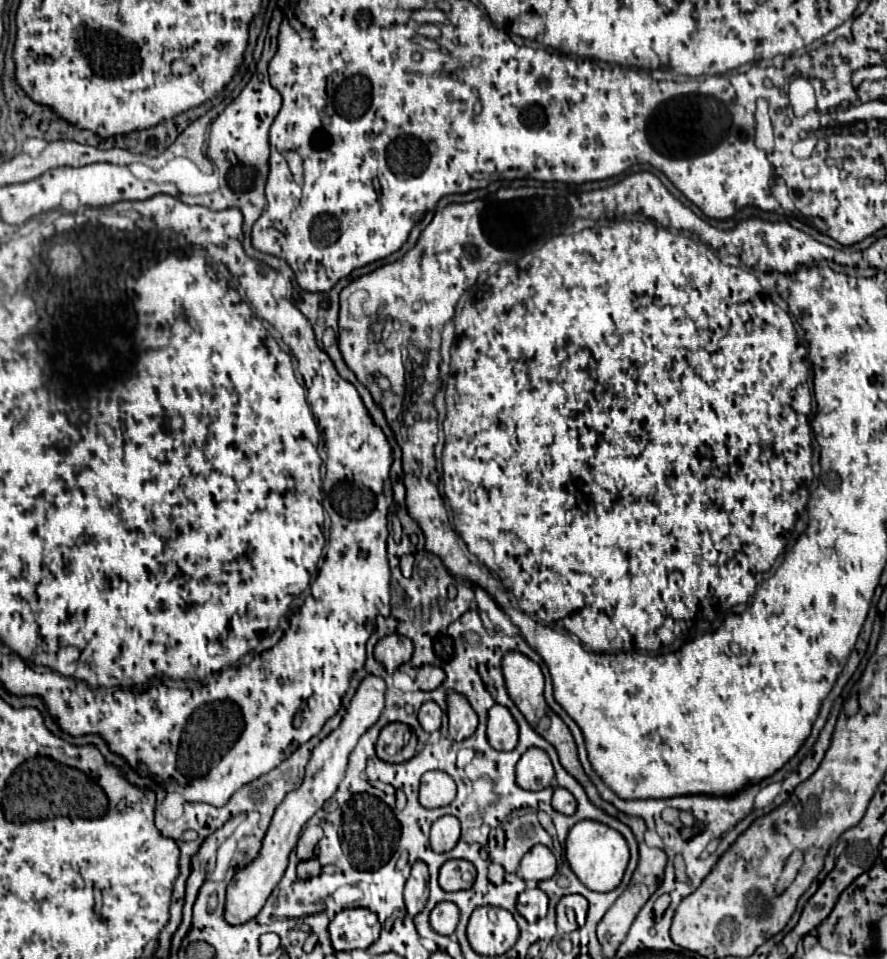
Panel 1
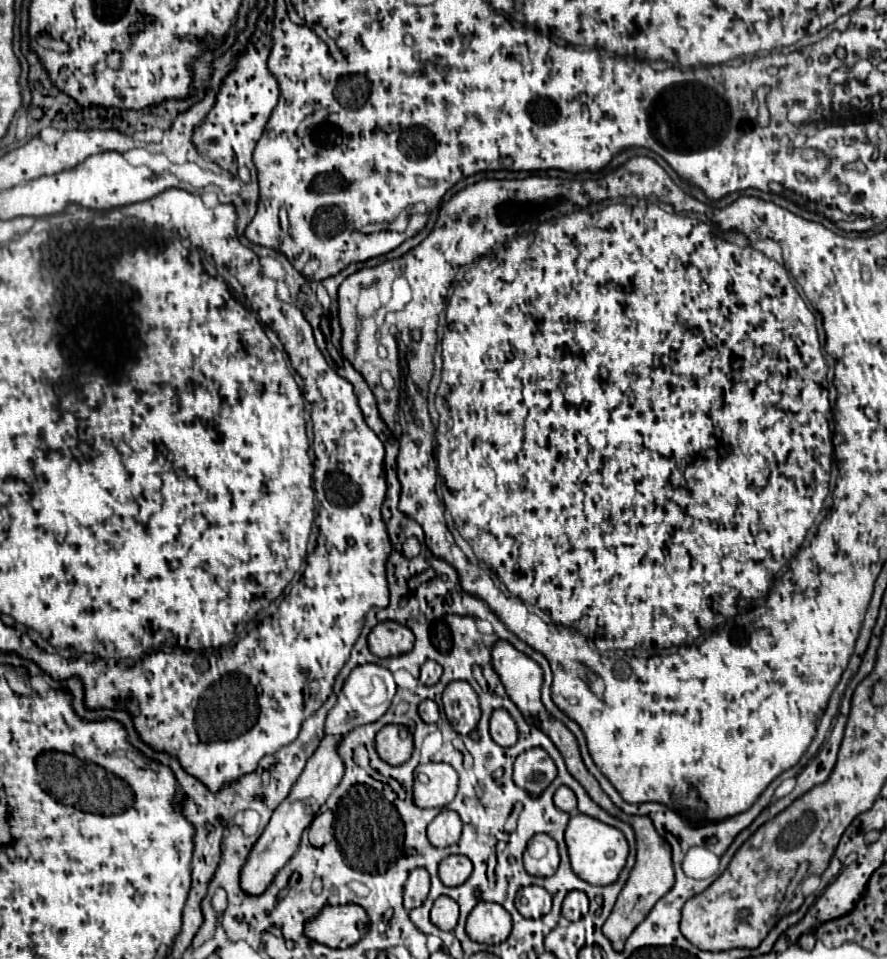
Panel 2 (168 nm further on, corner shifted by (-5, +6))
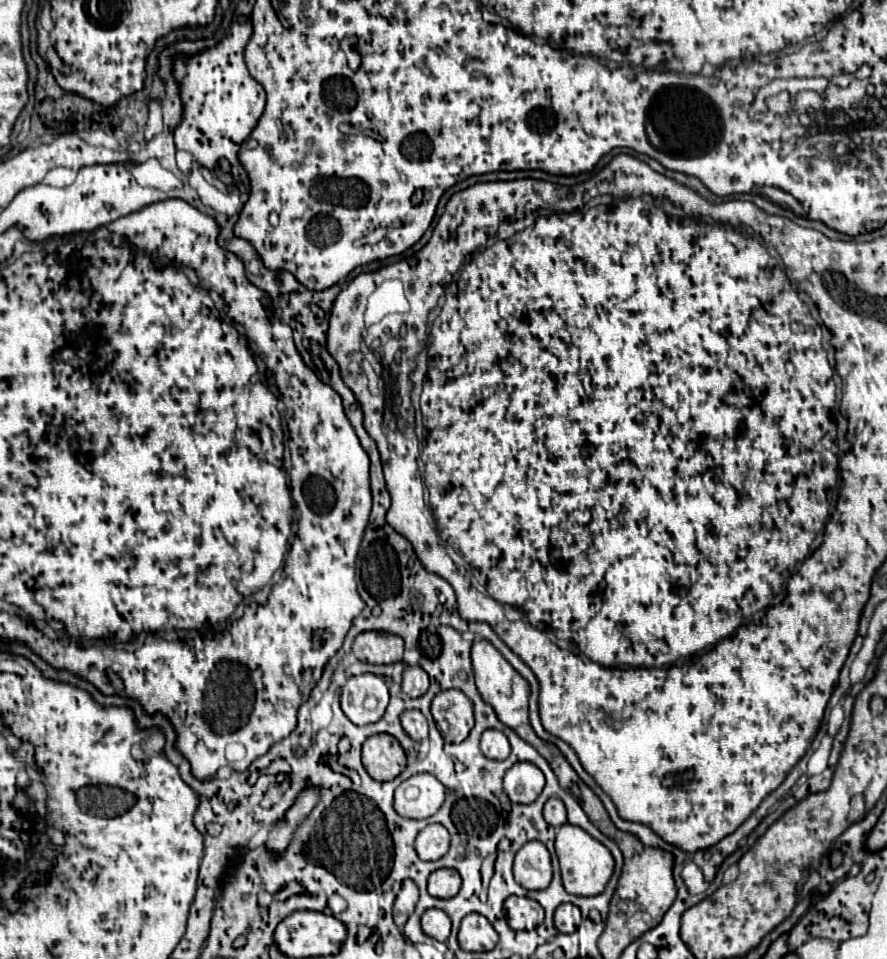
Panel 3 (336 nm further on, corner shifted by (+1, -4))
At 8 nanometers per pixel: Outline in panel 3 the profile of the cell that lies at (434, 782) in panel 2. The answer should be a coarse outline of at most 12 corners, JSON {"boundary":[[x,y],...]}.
{"boundary":[[417,773],[395,791],[395,811],[427,819],[447,789],[435,775]]}

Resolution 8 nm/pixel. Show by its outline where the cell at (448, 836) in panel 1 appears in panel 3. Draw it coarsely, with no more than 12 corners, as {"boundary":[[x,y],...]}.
{"boundary":[[439,823],[417,835],[423,861],[437,861],[449,849],[449,831]]}

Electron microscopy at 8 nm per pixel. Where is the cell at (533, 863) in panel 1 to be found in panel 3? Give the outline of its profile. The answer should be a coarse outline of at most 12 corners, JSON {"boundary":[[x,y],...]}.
{"boundary":[[541,841],[515,855],[515,881],[525,889],[551,883],[551,857]]}

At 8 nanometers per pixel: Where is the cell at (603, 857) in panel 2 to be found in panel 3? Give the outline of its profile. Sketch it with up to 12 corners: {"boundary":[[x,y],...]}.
{"boundary":[[561,825],[555,851],[573,895],[599,895],[613,855],[575,825]]}

